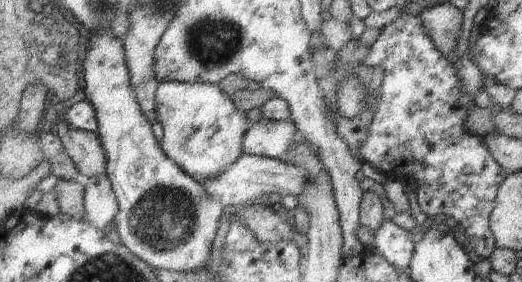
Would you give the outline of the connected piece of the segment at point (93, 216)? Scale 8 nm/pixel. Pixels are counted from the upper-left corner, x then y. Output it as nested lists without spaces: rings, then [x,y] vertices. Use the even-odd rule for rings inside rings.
[[[96,175],[84,179],[86,221],[104,231],[118,215],[118,200],[108,175]]]

